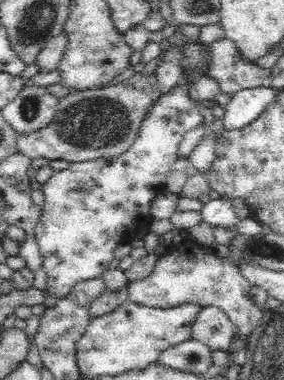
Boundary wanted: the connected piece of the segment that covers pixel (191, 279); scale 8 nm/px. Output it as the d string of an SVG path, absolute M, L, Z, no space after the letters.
M196 244L185 253L171 253L159 257L151 275L143 280L129 282L128 300L135 304L165 309L176 307L181 303L194 303L199 307L216 306L225 312L234 326L234 335L237 335L239 344L249 344L253 330L260 324L262 314L261 306L255 304L249 295L251 283L241 275L237 265L221 251Z

